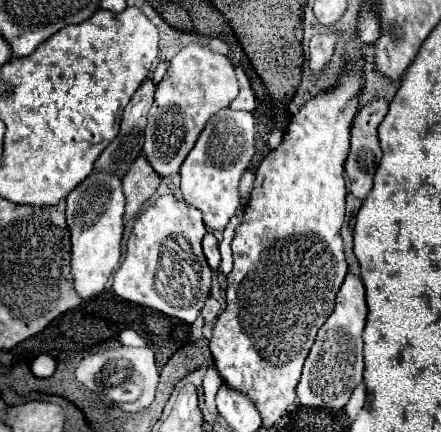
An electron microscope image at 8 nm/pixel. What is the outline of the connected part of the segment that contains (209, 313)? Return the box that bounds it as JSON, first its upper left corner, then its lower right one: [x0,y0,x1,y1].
[201,297,221,323]

